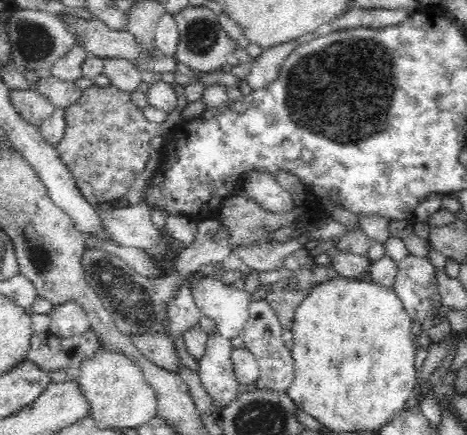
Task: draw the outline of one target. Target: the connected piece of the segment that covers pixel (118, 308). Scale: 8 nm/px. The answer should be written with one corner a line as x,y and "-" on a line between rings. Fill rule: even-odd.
220,224
220,229
215,234
200,234
189,246
181,248
177,257
172,259
167,265
167,270
162,271
158,277
144,277
136,269
132,269
130,265
127,265
122,258
116,256
116,254
107,253
96,248
86,249
86,253
82,257
82,264
84,264
84,270
86,270
90,286
96,290
104,307
112,314
119,331
126,337
134,338
145,334
166,335
168,327
164,323
169,318
168,305
170,305
170,301
176,299
180,287
184,287
184,285
189,286
195,276
199,275
202,265
218,264
222,259
226,259
226,256
231,252
231,247
227,243
227,229

